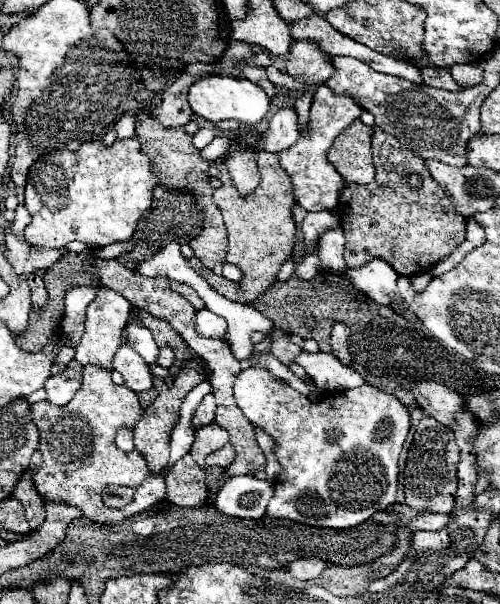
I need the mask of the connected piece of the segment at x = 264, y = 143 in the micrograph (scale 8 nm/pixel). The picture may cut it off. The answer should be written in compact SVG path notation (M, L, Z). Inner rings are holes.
M278 110L270 120L268 120L268 128L262 132L262 140L260 146L266 152L282 152L288 146L294 146L294 142L300 138L298 132L298 122L296 122L296 114L292 114L292 110Z

